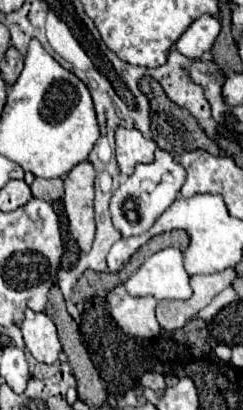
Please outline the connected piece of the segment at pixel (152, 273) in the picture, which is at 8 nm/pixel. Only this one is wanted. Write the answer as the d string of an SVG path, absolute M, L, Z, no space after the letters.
M165 248L149 256L125 282L125 288L131 296L153 296L157 300L187 300L193 292L179 248Z

